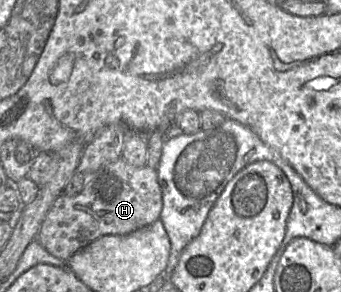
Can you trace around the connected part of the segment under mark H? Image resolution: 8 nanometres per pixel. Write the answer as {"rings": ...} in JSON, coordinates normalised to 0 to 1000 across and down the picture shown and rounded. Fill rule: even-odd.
{"rings":[[[358,538],[246,599],[240,651],[220,671],[179,661],[155,692],[126,753],[106,822],[158,880],[196,897],[226,860],[308,805],[370,805],[466,750],[475,716],[475,664],[457,579],[428,565],[393,572]]]}

